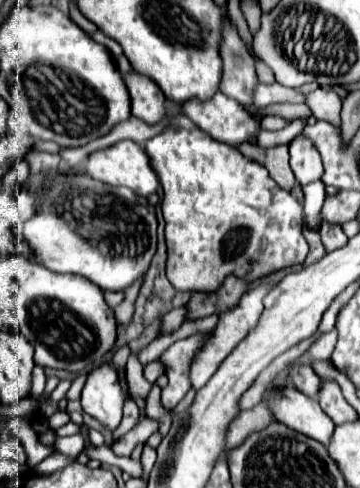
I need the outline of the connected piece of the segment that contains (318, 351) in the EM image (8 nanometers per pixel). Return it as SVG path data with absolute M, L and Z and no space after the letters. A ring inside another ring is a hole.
M333 329L333 331L325 333L325 335L321 335L319 341L315 341L313 347L311 347L309 351L305 351L297 361L303 363L303 365L311 365L311 363L317 361L317 359L329 359L331 353L333 353L335 341L337 341L337 333L335 333L335 329Z

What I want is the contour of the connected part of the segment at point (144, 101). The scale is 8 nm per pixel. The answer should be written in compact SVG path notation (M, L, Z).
M139 73L125 75L125 83L131 95L131 115L143 119L145 123L159 123L167 115L167 97L161 89L147 77Z

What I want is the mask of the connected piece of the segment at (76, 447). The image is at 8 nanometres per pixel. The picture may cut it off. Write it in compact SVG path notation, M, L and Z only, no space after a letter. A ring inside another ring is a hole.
M71 435L71 437L55 437L55 449L59 453L65 453L65 455L71 455L71 457L77 457L83 447L85 447L85 439L81 435Z

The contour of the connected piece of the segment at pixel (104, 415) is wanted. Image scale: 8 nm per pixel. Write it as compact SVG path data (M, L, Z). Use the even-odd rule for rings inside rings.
M103 365L87 375L81 391L81 407L109 431L115 431L123 419L123 401L115 369Z

